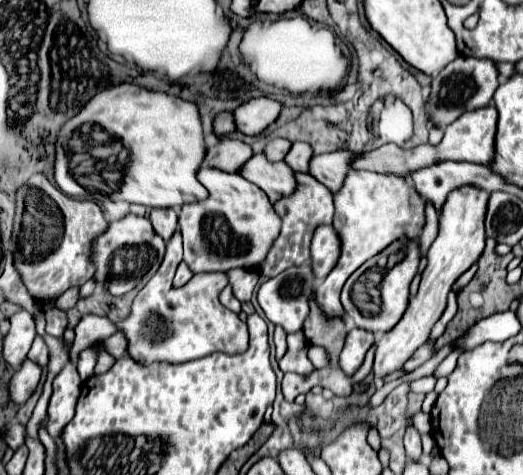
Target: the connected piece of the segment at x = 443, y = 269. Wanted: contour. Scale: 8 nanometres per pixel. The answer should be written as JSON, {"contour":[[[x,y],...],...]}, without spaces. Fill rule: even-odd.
{"contour":[[[462,186],[448,194],[446,204],[442,208],[440,216],[440,230],[438,238],[428,250],[428,264],[422,272],[422,282],[418,288],[418,294],[410,300],[402,320],[392,328],[390,332],[382,334],[378,340],[378,354],[374,358],[374,380],[384,382],[386,376],[398,372],[404,368],[406,360],[418,350],[428,338],[430,330],[436,324],[436,320],[442,316],[446,308],[446,296],[452,288],[452,284],[458,280],[460,274],[464,274],[484,252],[484,212],[486,212],[488,192],[474,188],[474,186]]]}

